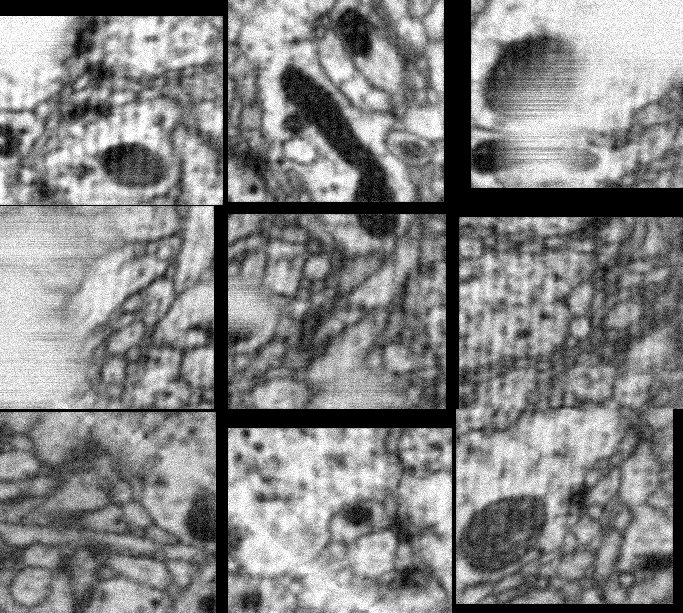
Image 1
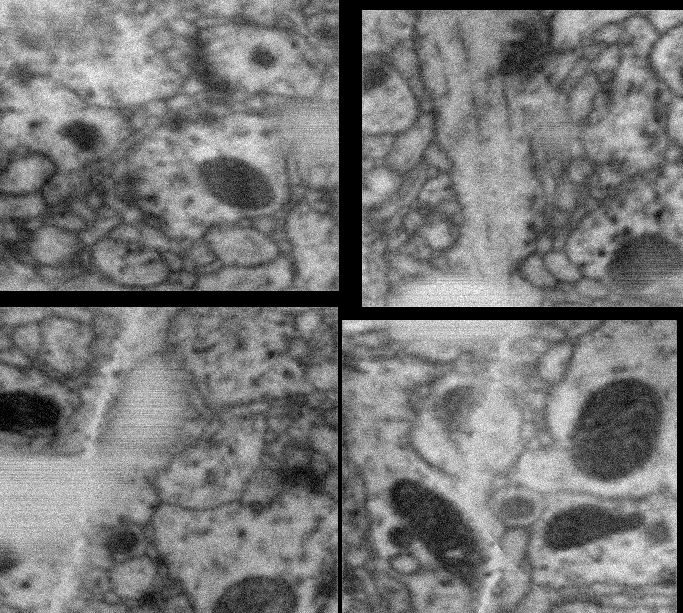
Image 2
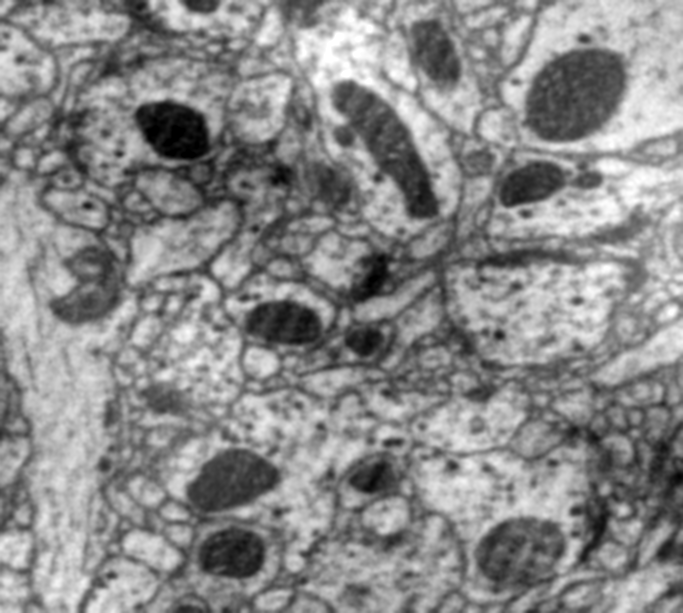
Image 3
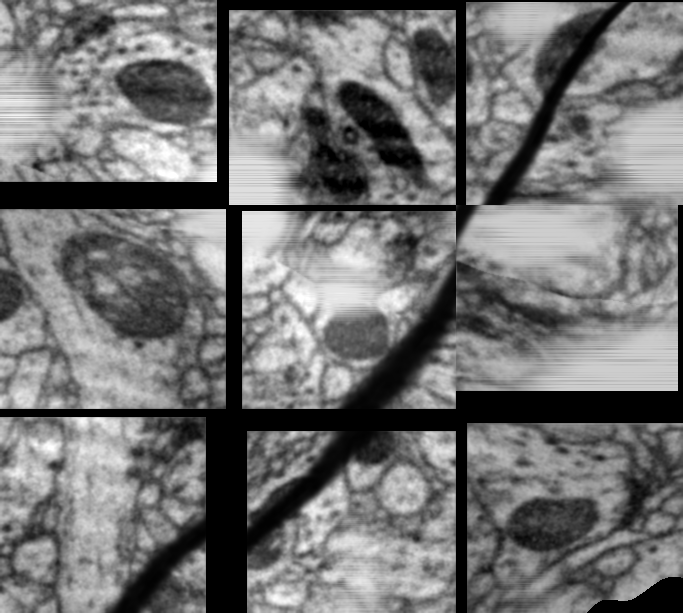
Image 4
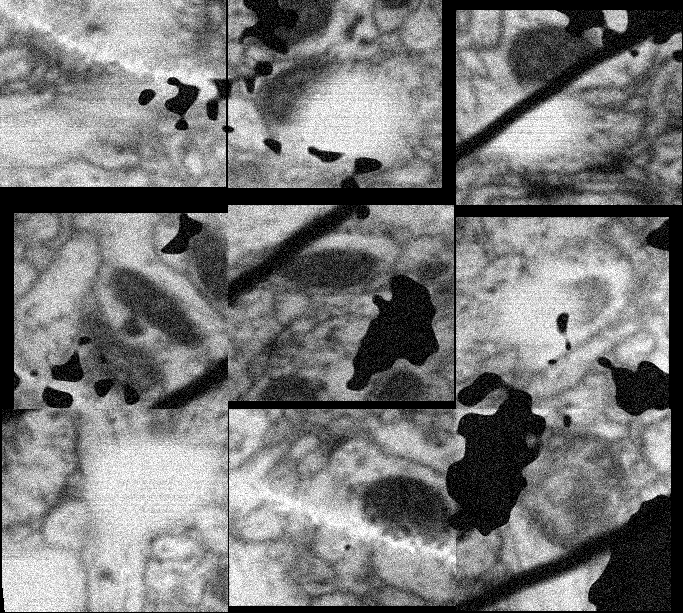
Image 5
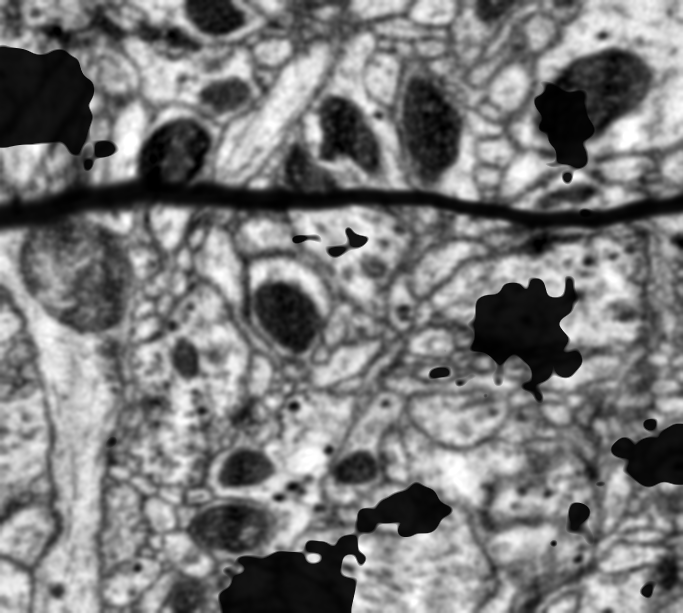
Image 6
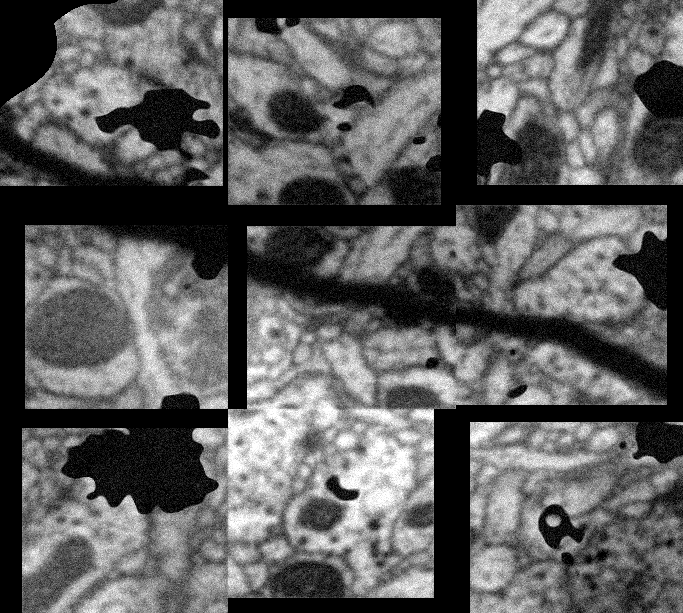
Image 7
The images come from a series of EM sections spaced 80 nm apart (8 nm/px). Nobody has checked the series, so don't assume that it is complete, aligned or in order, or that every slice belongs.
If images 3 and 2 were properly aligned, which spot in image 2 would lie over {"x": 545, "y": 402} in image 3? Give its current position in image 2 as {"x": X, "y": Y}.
{"x": 269, "y": 447}

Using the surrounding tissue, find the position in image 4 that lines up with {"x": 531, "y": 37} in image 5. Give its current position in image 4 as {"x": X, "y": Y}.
{"x": 562, "y": 33}

